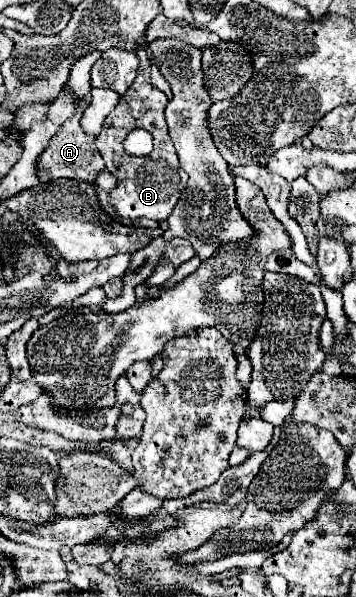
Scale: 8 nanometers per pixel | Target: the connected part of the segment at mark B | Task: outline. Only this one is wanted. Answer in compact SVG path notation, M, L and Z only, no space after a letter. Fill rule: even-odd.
M137 46L137 56L139 56L139 68L133 84L127 88L127 92L121 96L119 104L111 110L111 114L103 122L101 134L95 138L95 144L99 152L105 158L105 166L115 178L119 180L117 188L111 190L111 204L115 206L117 214L123 218L151 218L155 222L163 222L171 210L175 208L181 193L187 188L187 174L181 170L177 162L177 154L165 124L165 106L167 98L163 92L159 92L151 84L151 60L149 54L145 52L143 46ZM133 128L145 128L151 130L155 148L149 156L129 156L123 150L123 140Z

